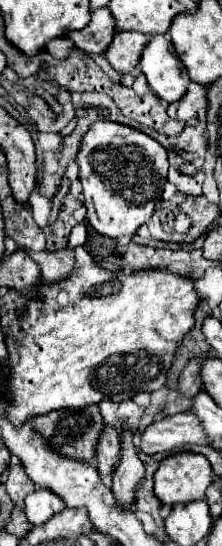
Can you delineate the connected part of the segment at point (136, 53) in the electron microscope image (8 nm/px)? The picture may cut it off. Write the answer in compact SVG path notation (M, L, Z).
M119 32L119 34L115 34L113 42L105 50L105 56L107 56L107 60L111 62L111 66L117 72L127 74L127 72L131 72L139 64L143 48L147 46L149 40L151 40L149 34Z

